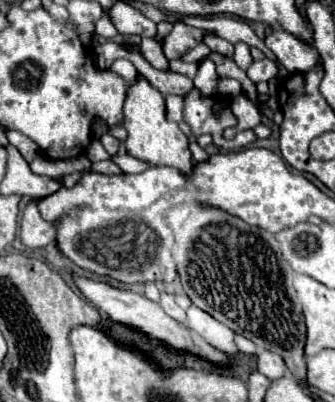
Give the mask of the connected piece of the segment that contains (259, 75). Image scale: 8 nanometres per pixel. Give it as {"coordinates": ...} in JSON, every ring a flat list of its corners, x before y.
{"coordinates":[[269,58,257,60,257,62,253,62,253,64,247,68,247,76,249,76,253,82,273,80,273,78,277,78,277,74,279,74,277,62,275,62,275,60,269,60]]}

